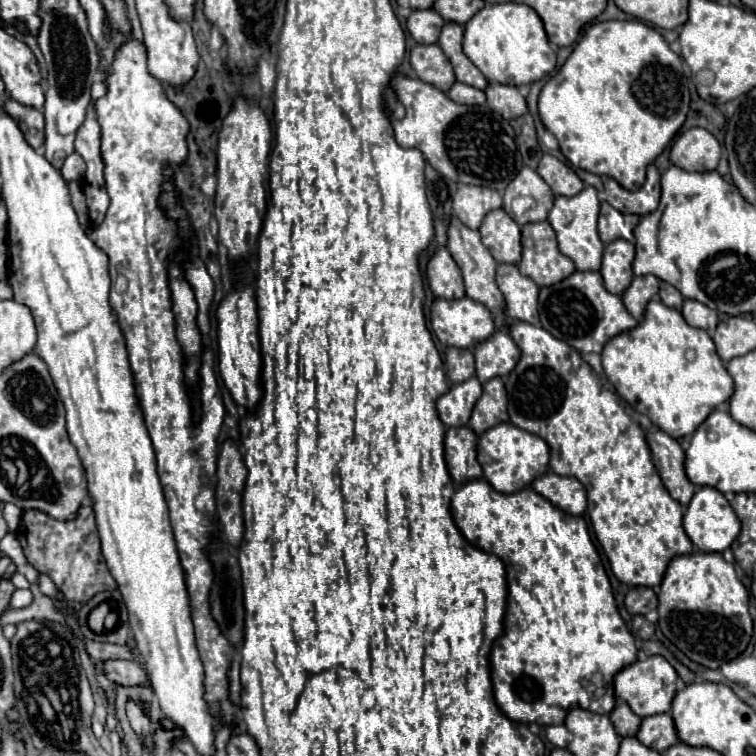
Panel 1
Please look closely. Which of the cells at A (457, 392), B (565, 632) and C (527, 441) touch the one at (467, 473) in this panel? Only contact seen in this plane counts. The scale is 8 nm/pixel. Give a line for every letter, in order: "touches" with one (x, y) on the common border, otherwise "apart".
A: touches (456, 426)
B: touches (469, 480)
C: touches (477, 457)

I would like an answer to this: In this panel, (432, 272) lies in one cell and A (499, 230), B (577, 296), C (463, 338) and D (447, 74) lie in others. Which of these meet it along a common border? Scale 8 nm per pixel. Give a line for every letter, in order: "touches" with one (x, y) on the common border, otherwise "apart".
A: apart
B: apart
C: touches (450, 299)
D: apart

